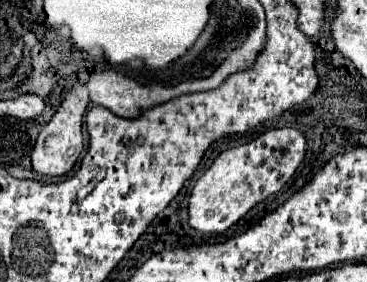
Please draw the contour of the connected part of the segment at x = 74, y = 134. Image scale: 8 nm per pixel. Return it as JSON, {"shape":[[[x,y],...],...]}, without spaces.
{"shape":[[[76,85],[68,97],[62,101],[60,109],[56,111],[56,115],[52,117],[52,121],[48,125],[42,127],[40,137],[32,149],[32,169],[40,175],[50,175],[50,177],[62,177],[66,175],[74,163],[78,161],[82,149],[84,149],[84,141],[82,141],[82,117],[86,113],[90,105],[88,99],[88,89],[86,85]]]}

